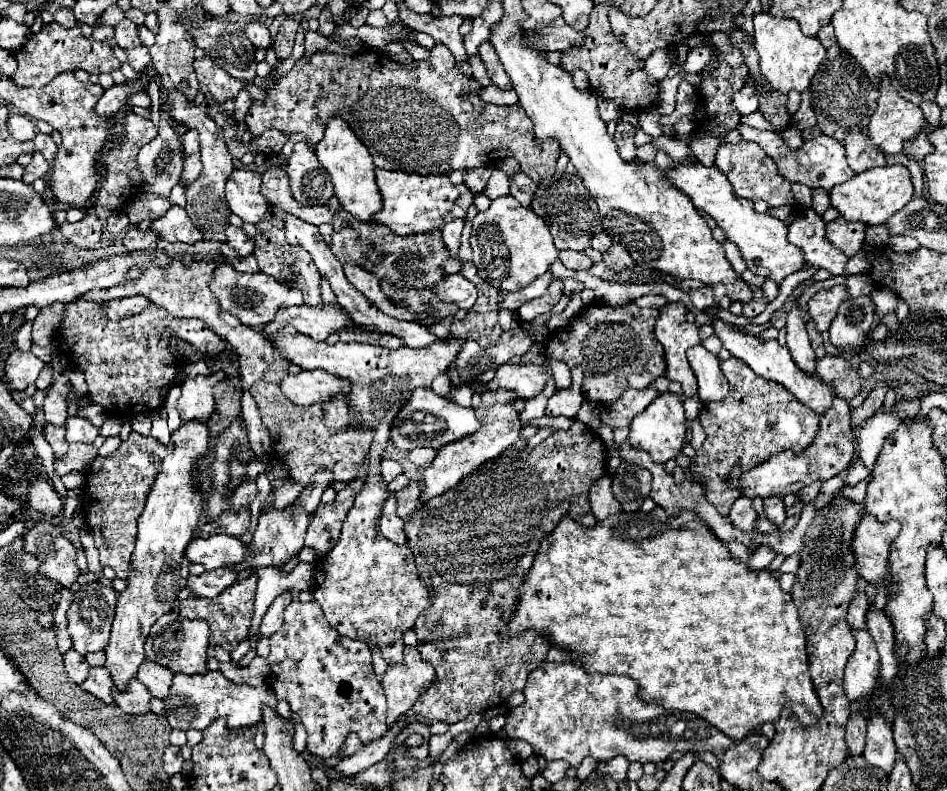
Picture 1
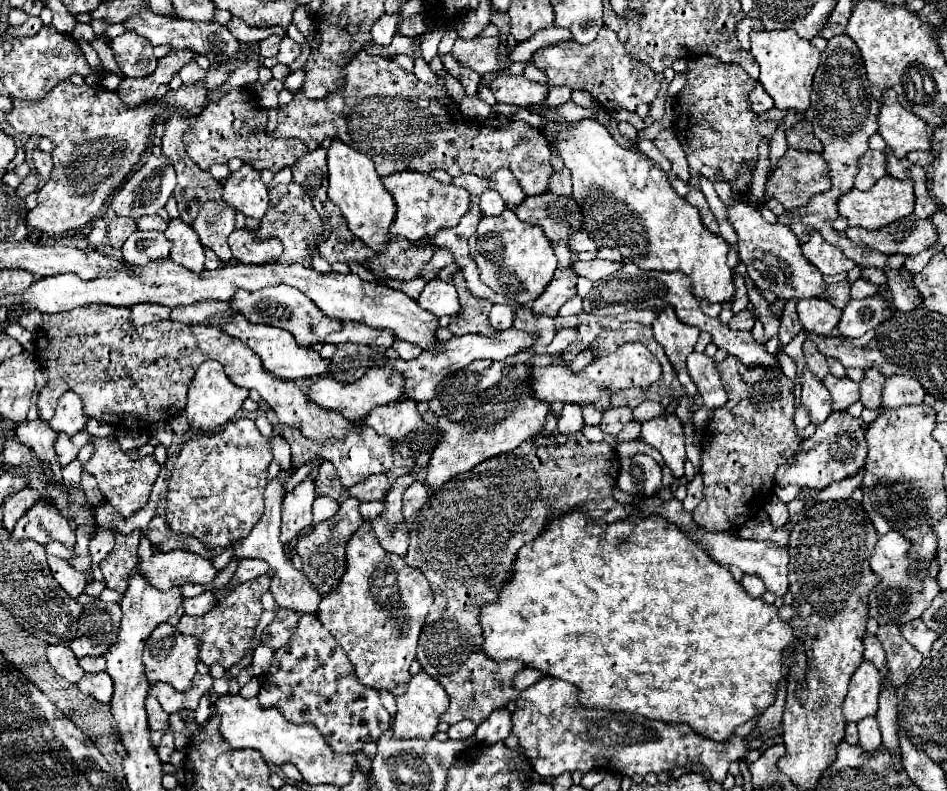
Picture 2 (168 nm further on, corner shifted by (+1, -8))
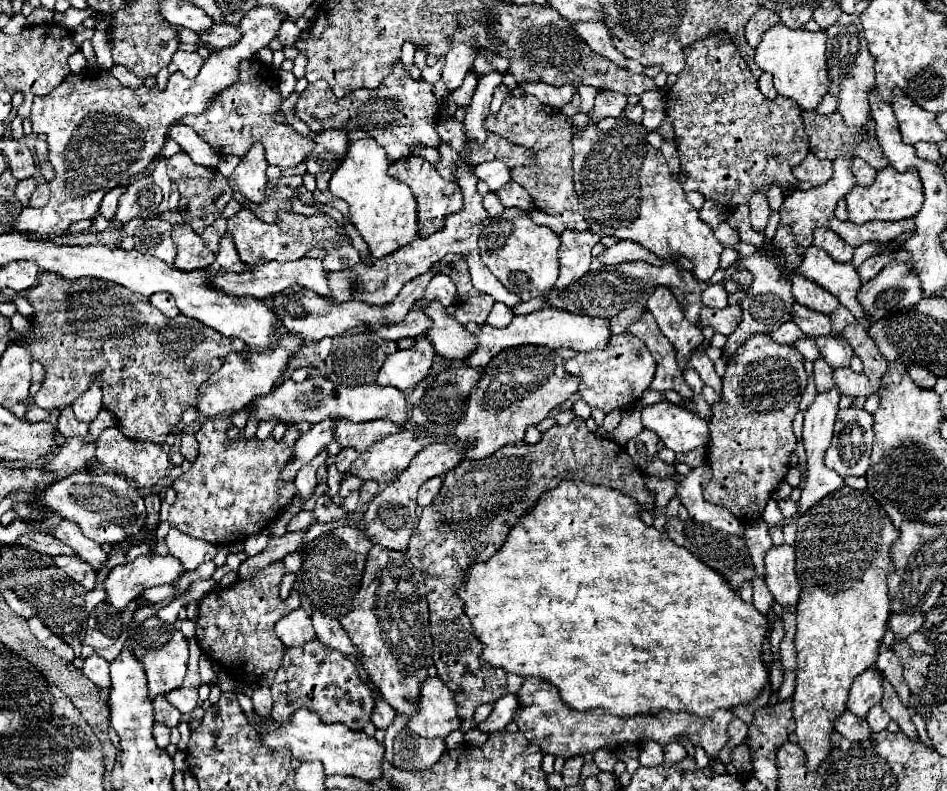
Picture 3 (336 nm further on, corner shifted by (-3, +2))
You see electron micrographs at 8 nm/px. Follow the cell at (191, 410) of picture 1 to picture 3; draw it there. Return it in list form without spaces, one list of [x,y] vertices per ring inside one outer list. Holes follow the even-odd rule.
[[[286,333],[286,337],[282,337],[278,341],[274,351],[268,351],[266,355],[250,353],[252,355],[250,365],[242,359],[242,355],[228,353],[224,363],[222,363],[222,367],[216,373],[212,373],[208,377],[208,381],[202,383],[200,389],[198,389],[198,395],[196,395],[198,413],[202,413],[206,417],[216,417],[216,415],[222,415],[222,413],[230,415],[230,413],[236,413],[242,407],[246,407],[254,397],[266,395],[268,391],[272,391],[274,381],[284,373],[284,369],[288,365],[288,359],[296,351],[298,345],[300,345],[300,339],[296,339],[290,333]]]

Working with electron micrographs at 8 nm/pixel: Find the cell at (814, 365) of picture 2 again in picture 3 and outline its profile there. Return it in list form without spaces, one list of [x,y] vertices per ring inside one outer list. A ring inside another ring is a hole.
[[[822,357],[814,361],[814,381],[816,381],[816,389],[818,391],[828,391],[828,389],[834,387],[832,367]]]

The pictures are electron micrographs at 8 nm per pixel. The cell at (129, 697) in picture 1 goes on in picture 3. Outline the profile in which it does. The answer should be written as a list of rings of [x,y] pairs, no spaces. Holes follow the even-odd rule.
[[[158,695],[154,699],[154,717],[158,723],[166,725],[166,727],[176,727],[180,723],[180,711],[176,707],[172,707],[164,695]]]

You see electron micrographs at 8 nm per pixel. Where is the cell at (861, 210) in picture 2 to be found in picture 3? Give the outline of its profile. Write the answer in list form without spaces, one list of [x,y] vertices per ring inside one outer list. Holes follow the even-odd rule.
[[[892,167],[880,169],[876,173],[876,181],[868,187],[854,187],[846,195],[848,211],[850,211],[850,221],[852,223],[866,223],[866,221],[898,221],[906,217],[914,217],[916,211],[922,207],[924,195],[922,195],[922,183],[920,175],[916,169],[908,169],[904,173],[894,171]]]

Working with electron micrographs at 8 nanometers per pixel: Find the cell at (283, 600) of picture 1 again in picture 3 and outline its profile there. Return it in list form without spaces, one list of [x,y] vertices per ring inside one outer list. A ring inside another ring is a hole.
[[[298,607],[292,613],[288,613],[286,617],[282,617],[274,625],[274,631],[286,647],[298,647],[298,645],[304,645],[308,639],[316,637],[312,623],[310,623],[310,615],[302,607]]]

